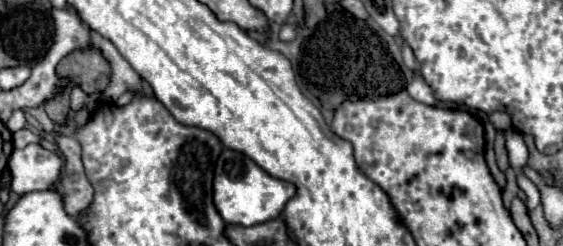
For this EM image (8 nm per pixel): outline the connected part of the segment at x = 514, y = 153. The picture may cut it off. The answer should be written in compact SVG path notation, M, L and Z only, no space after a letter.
M516 129L506 131L506 149L508 149L508 157L510 157L510 165L514 169L522 169L526 165L526 155L528 155L528 147L522 139L522 135Z

